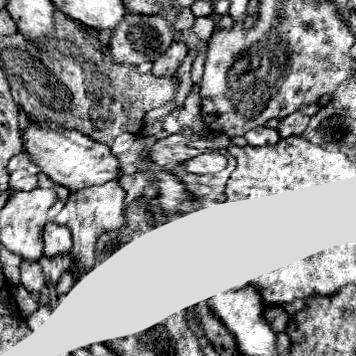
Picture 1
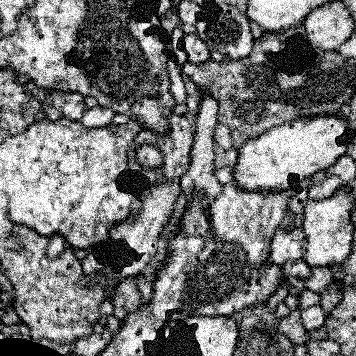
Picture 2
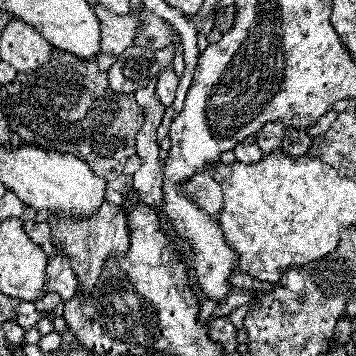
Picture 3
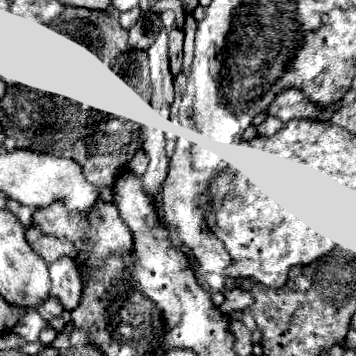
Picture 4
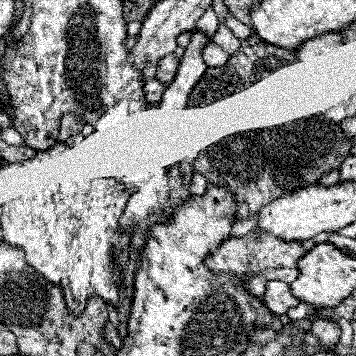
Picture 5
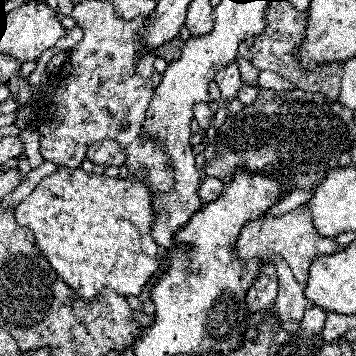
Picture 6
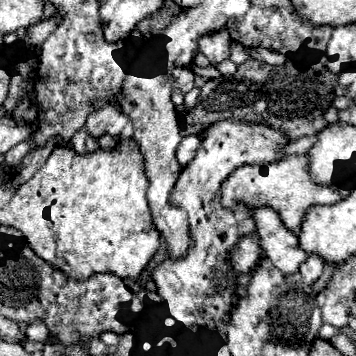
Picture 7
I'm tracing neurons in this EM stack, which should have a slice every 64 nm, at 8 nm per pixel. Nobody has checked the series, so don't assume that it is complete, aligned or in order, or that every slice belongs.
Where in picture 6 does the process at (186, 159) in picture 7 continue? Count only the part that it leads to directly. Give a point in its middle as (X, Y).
(211, 189)

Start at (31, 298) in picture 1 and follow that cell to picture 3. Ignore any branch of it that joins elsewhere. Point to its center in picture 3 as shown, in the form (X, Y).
(15, 335)

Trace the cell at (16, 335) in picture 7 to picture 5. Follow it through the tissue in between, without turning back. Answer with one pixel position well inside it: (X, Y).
(2, 342)

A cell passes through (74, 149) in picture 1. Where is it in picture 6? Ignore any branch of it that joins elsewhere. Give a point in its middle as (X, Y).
(354, 200)

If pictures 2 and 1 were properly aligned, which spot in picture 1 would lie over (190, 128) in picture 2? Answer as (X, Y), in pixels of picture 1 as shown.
(162, 140)

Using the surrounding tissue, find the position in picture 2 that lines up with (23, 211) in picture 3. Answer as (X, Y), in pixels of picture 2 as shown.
(332, 174)

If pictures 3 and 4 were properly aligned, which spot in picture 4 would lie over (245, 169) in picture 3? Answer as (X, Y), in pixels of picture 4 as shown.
(264, 144)

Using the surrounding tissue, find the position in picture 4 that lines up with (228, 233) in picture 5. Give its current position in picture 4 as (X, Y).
(112, 196)

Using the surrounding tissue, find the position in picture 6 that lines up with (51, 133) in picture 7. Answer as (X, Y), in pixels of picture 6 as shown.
(58, 150)

